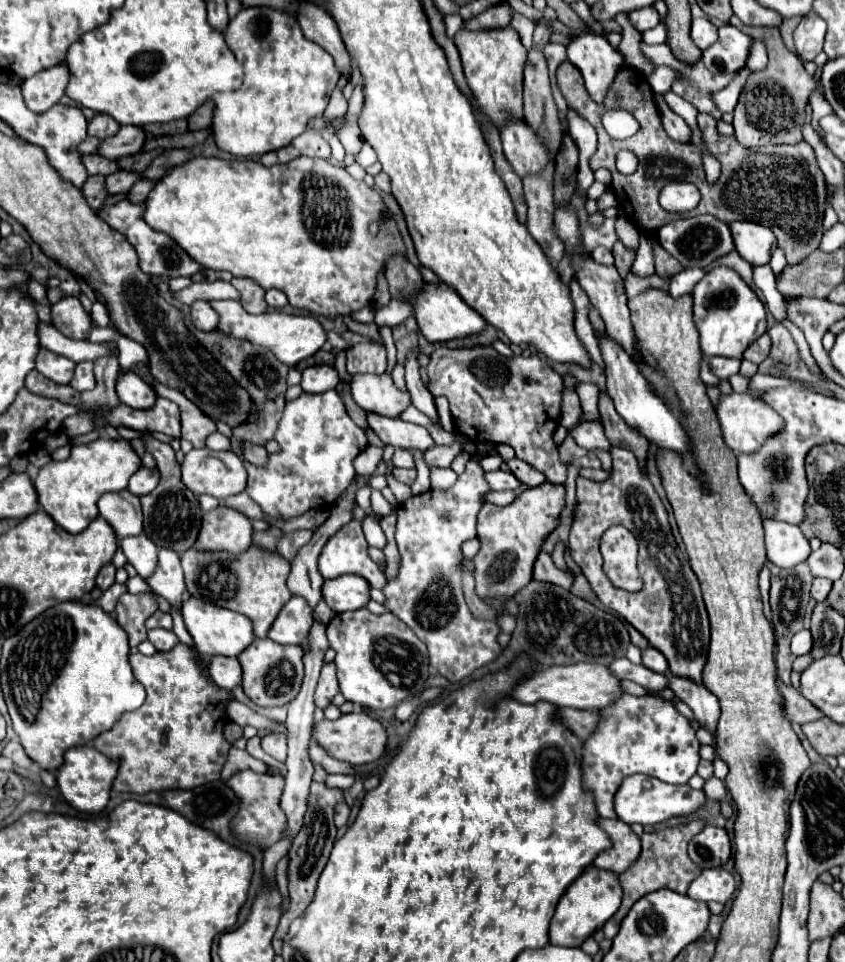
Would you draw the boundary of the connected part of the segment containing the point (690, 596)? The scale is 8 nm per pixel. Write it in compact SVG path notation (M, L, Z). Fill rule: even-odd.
M612 448L610 454L614 458L614 470L608 480L576 480L578 512L570 530L572 558L580 566L600 602L616 610L640 634L644 634L648 642L666 656L670 664L668 670L674 676L702 684L702 670L708 658L710 628L708 614L702 602L700 582L692 572L688 558L680 556L680 548L668 522L668 512L650 480L640 472L636 456L622 448ZM614 524L622 524L624 528L634 532L640 544L638 572L644 578L642 592L618 590L608 582L608 578L604 578L600 538L602 532Z

